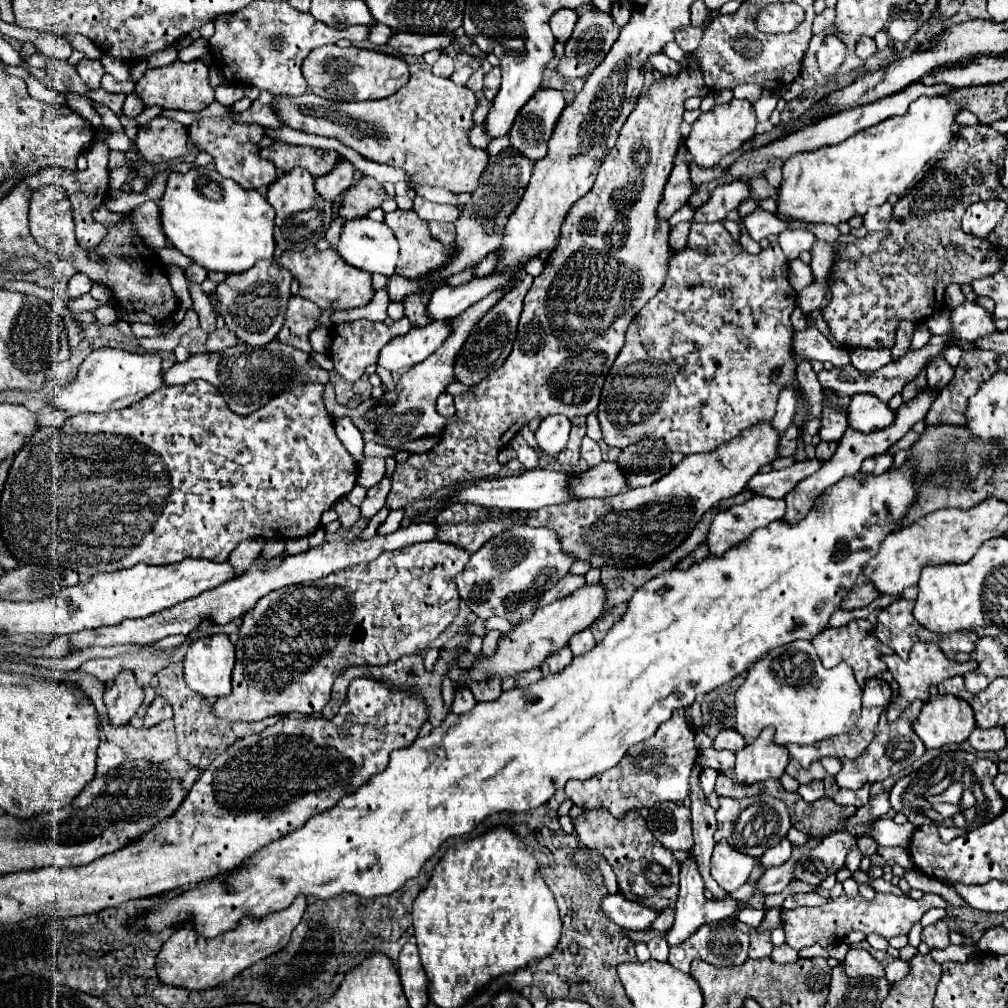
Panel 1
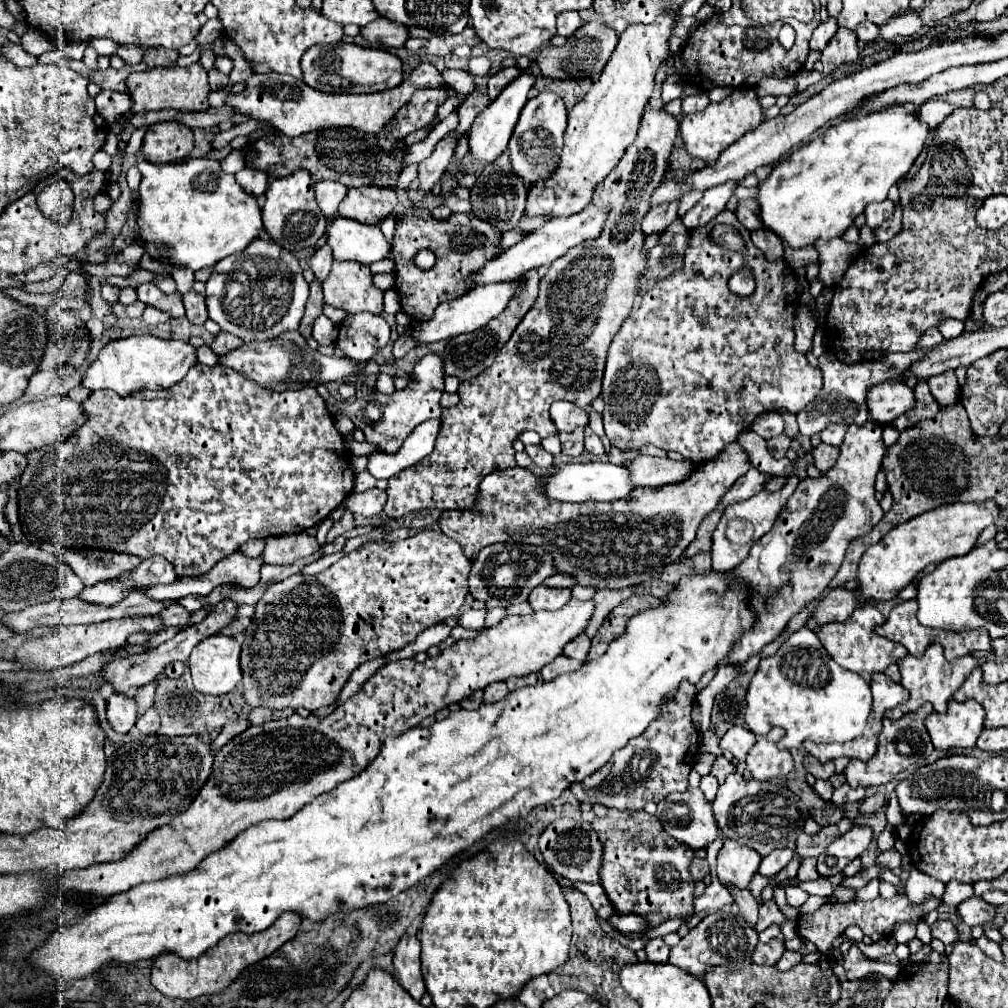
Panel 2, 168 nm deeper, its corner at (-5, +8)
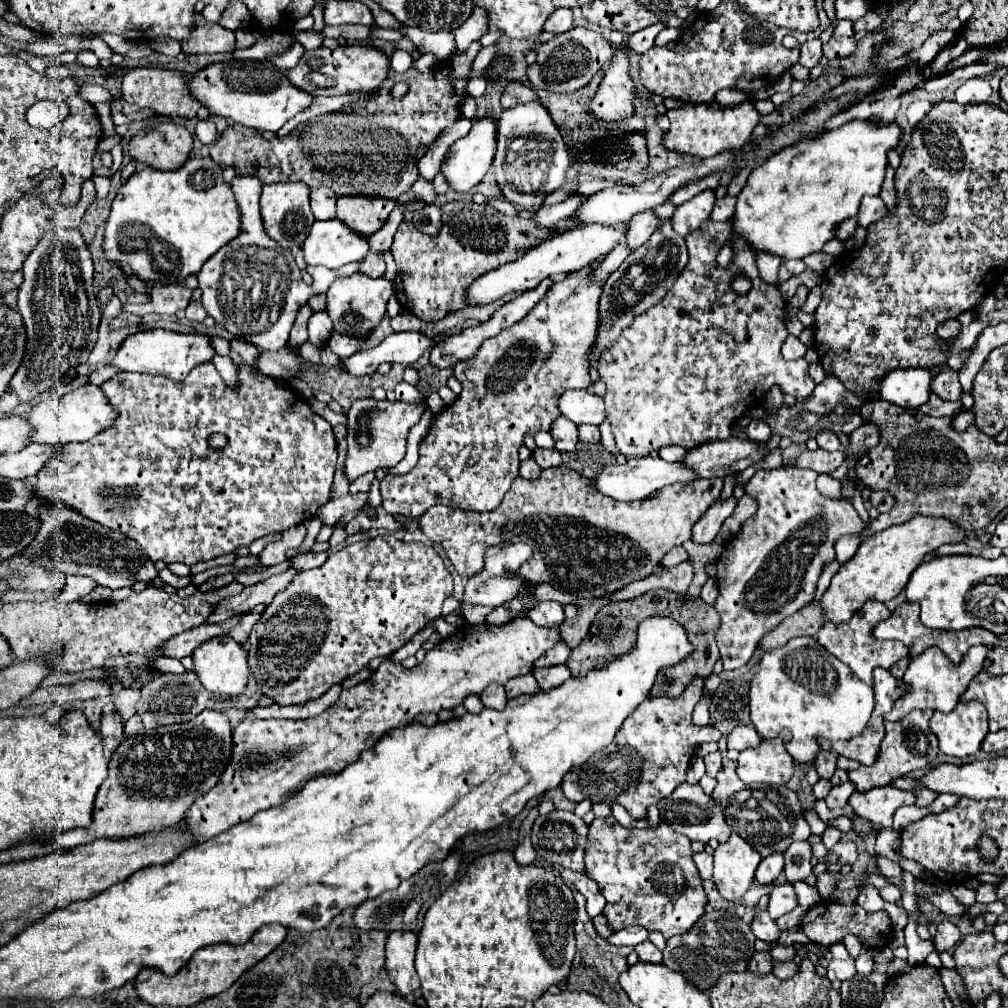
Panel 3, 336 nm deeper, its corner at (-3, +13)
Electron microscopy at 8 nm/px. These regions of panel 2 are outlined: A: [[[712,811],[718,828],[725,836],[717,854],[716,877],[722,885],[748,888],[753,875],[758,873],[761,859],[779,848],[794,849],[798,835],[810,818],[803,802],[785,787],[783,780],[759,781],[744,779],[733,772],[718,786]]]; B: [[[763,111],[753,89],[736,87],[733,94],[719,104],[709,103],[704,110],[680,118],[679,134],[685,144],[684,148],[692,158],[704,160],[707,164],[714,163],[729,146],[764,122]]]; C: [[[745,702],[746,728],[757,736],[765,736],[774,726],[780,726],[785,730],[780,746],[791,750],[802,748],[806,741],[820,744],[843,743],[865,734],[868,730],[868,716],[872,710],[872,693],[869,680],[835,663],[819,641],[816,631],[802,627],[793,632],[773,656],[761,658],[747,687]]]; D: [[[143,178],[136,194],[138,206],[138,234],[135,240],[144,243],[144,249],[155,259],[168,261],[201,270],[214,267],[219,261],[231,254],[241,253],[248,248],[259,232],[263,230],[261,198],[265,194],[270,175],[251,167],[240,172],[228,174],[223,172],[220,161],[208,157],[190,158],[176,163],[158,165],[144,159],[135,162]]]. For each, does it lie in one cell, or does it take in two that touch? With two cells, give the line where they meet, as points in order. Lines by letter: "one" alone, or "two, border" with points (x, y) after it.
A: two, border (725, 837), (748, 845), (761, 857)
B: one
C: one
D: two, border (235, 175), (236, 181), (259, 199)

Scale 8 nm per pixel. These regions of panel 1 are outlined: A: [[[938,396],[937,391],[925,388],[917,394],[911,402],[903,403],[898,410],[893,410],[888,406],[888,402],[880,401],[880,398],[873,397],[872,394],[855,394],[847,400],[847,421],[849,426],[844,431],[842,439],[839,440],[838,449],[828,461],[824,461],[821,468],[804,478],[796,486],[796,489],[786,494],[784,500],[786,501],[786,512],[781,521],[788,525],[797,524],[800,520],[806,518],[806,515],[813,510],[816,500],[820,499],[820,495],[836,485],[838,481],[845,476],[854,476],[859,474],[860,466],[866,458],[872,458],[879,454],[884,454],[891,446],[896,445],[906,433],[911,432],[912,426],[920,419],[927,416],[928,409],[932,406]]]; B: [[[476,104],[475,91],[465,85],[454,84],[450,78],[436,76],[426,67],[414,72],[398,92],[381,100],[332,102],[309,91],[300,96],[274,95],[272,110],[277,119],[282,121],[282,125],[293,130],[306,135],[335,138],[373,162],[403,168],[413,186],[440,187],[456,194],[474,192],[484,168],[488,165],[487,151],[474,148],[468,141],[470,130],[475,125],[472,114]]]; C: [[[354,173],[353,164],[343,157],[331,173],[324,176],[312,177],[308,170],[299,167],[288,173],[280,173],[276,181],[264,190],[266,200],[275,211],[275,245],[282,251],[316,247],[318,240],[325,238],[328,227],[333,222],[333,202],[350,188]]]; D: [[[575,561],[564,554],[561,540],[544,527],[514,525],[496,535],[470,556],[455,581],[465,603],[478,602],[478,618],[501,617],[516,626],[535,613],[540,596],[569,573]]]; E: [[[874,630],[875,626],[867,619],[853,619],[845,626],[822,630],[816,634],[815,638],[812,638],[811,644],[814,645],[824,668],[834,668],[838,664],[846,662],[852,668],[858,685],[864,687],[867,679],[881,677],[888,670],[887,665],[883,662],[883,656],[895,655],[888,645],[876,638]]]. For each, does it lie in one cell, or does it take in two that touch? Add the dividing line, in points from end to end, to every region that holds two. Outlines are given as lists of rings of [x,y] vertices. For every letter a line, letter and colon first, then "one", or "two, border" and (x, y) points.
A: two, border (897, 410), (893, 420), (885, 427), (871, 431), (861, 431), (849, 426)
B: one
C: two, border (315, 177), (315, 191), (324, 199), (332, 202)
D: one
E: one

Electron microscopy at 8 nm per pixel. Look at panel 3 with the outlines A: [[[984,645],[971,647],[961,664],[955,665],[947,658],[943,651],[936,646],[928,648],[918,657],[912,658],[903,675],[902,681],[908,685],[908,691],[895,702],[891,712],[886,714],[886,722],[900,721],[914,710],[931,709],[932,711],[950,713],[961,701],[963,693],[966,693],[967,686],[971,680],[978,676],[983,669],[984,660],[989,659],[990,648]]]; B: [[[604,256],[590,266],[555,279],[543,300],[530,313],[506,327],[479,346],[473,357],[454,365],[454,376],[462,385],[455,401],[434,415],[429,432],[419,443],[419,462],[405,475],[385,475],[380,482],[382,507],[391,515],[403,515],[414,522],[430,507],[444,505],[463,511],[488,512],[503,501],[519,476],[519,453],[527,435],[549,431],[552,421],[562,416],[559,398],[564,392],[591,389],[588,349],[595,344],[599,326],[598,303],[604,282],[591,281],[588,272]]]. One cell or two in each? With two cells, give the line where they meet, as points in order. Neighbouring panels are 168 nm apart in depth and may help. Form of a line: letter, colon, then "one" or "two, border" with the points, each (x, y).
A: one
B: one

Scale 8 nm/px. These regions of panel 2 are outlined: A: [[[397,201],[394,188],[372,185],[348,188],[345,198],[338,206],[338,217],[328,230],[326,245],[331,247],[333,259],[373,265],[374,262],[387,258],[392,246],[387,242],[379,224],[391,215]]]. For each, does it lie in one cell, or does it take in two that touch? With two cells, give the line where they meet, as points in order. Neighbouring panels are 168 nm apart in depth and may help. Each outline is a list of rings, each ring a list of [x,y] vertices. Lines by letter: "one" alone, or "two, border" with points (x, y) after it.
A: two, border (338, 217), (349, 217), (365, 223), (378, 224)

